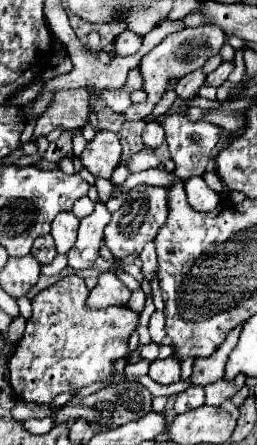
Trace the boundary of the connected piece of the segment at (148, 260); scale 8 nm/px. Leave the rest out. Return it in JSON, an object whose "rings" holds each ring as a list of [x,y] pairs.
{"rings":[[[151,241],[151,243],[147,243],[145,247],[143,247],[143,251],[141,251],[141,261],[143,261],[143,267],[141,267],[141,271],[143,271],[143,275],[147,277],[147,279],[151,279],[153,275],[155,275],[155,271],[157,271],[157,257],[155,257],[155,243]]]}

